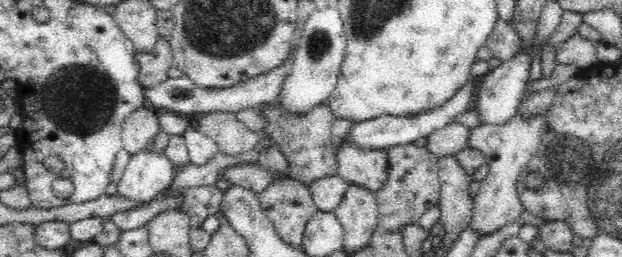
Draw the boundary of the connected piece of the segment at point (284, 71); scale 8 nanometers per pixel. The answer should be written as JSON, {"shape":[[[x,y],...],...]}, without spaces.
{"shape":[[[290,56],[283,65],[268,73],[245,79],[236,85],[225,88],[200,87],[186,76],[168,78],[162,83],[147,87],[144,95],[149,107],[164,107],[164,109],[186,117],[219,111],[236,113],[242,109],[256,108],[262,103],[277,102],[284,80],[292,75],[292,67],[294,67],[294,57]]]}

